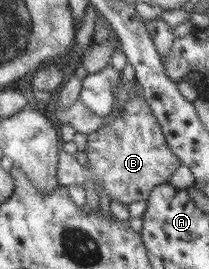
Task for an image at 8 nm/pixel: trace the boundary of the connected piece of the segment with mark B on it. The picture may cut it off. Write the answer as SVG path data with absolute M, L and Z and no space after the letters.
M131 97L124 110L116 113L113 122L88 135L89 146L85 150L88 165L83 166L74 157L60 157L55 177L59 185L83 185L85 181L99 181L111 202L120 201L129 205L134 201L145 201L151 190L169 182L172 173L182 162L171 152L159 122L149 104L142 97Z

